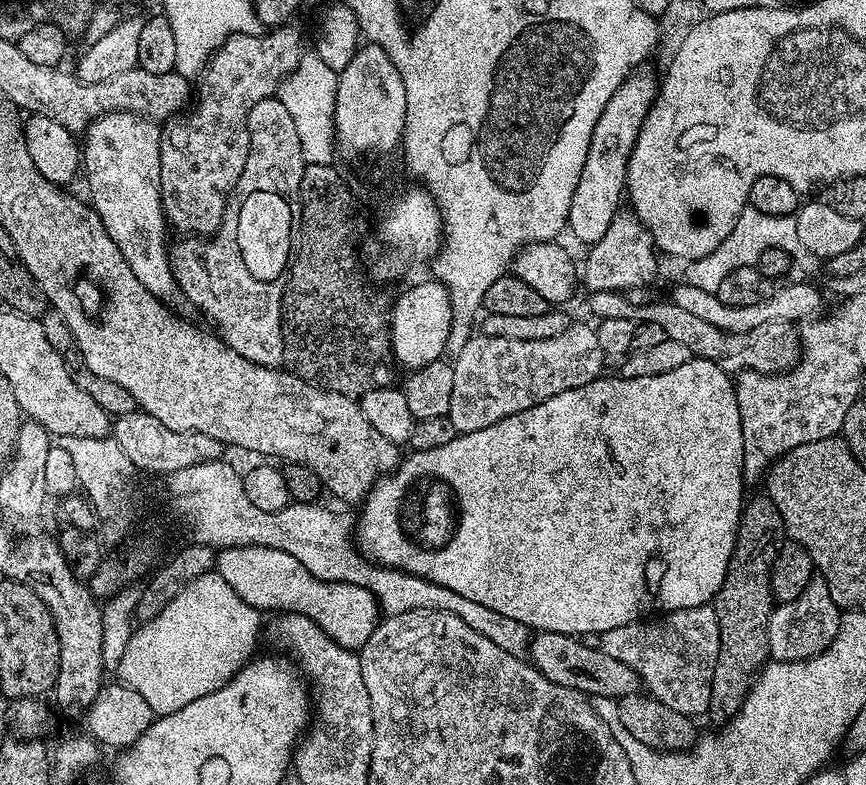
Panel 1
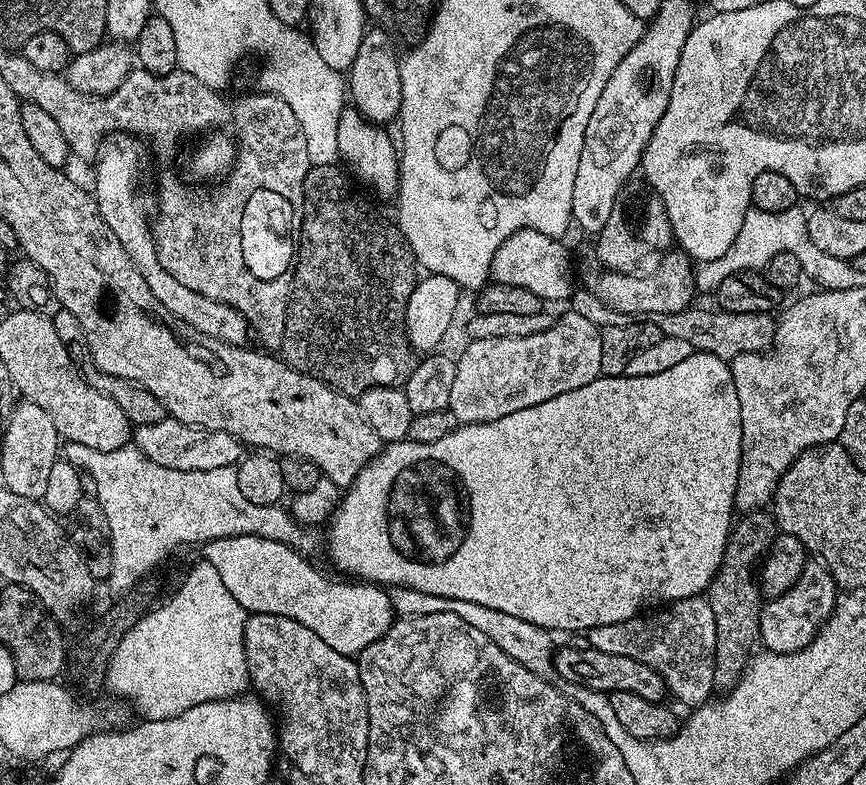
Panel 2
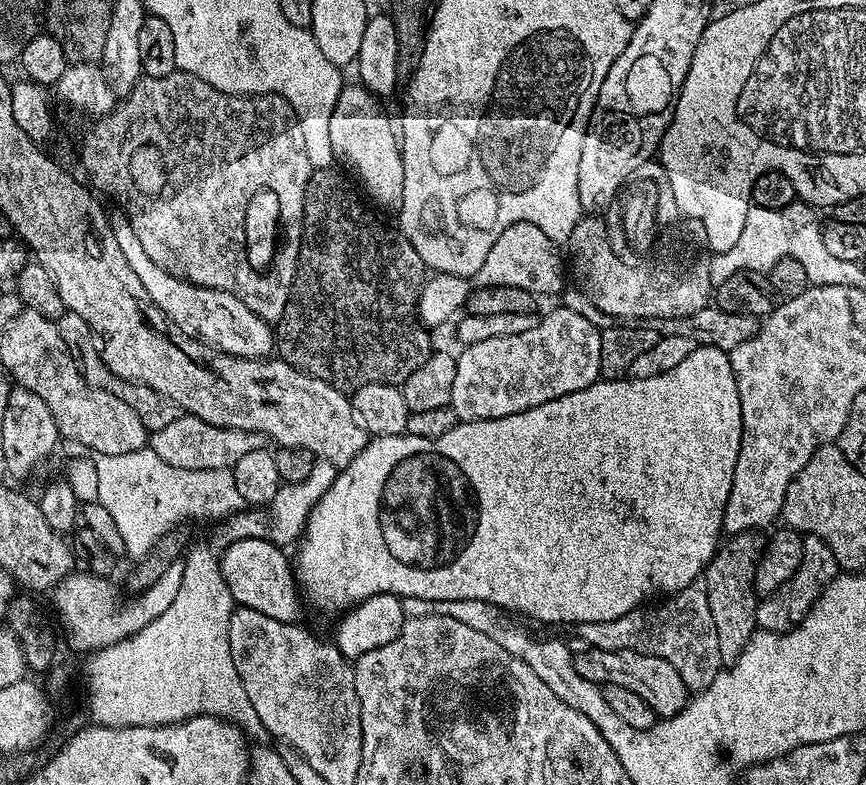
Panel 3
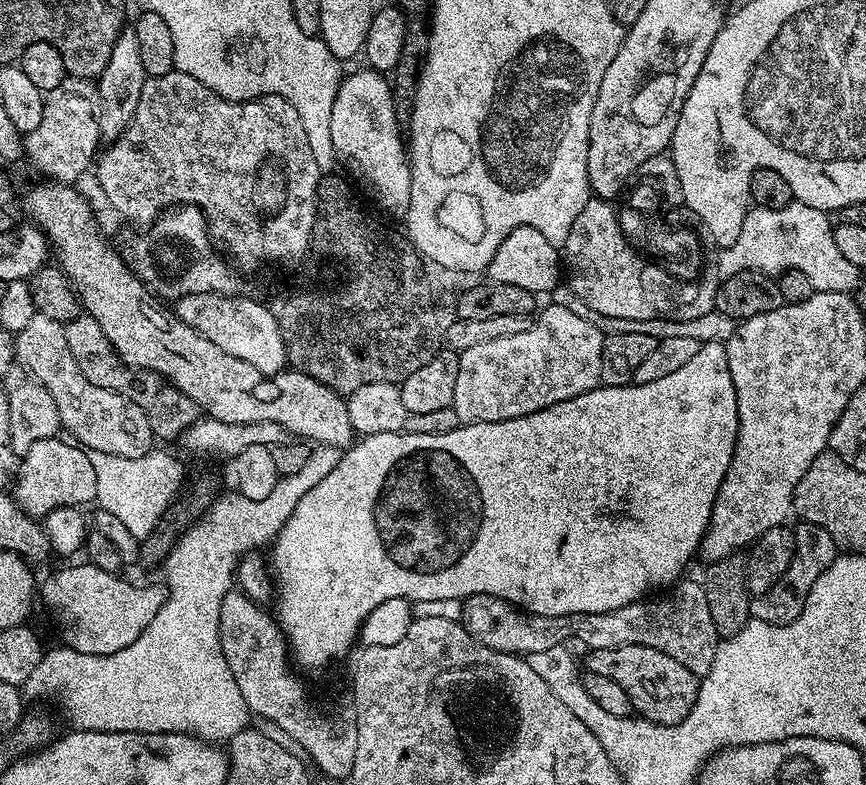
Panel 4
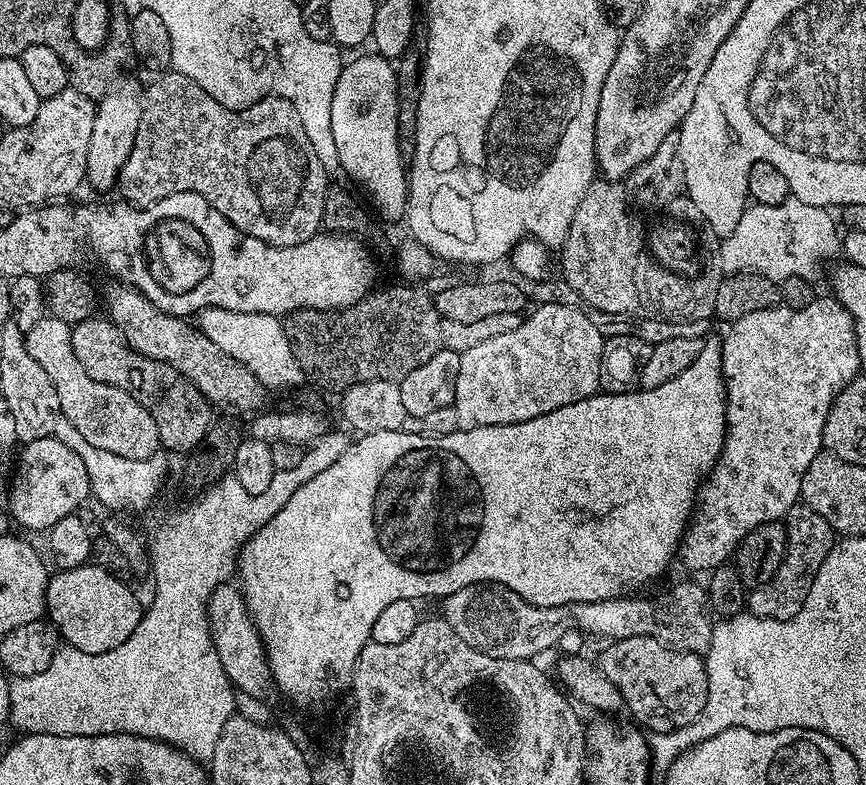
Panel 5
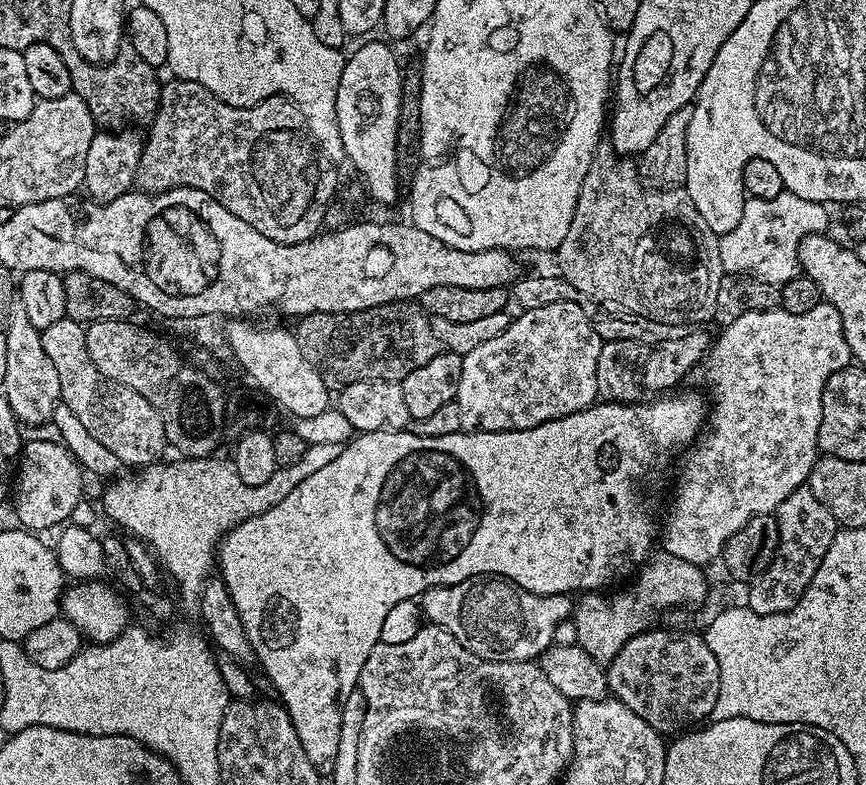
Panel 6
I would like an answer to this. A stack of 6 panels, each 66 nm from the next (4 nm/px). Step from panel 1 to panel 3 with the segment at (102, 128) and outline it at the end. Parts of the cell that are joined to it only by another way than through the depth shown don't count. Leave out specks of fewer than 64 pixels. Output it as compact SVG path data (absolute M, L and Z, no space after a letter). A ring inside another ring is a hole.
M113 215L111 221L114 238L118 238L118 246L126 262L130 262L134 274L138 274L138 279L142 281L142 286L146 286L146 294L150 294L154 306L158 306L158 310L162 310L162 314L166 314L166 318L170 318L174 326L191 332L204 343L213 345L231 356L245 356L254 360L273 355L273 325L258 318L258 314L254 314L254 310L250 310L250 306L246 306L242 298L234 298L234 294L226 290L214 290L192 284L189 280L180 280L174 274L162 270L162 266L150 262L150 254L146 254L142 242L138 242L138 234L134 234L134 226L127 216Z

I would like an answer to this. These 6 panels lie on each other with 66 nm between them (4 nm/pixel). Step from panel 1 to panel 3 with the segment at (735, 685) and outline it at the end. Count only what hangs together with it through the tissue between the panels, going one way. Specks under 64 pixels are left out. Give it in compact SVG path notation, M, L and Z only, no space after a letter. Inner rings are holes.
M763 531L738 532L729 535L712 555L712 561L704 568L702 587L706 602L710 602L710 615L714 617L714 630L718 630L720 659L731 662L738 658L748 645L756 626L758 597L754 586L756 564L764 553L766 536Z

